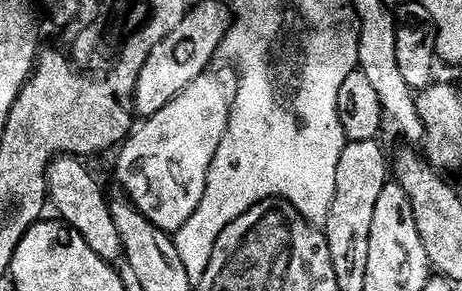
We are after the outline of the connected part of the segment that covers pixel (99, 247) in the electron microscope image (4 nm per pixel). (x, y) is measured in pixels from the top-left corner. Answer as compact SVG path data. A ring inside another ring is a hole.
M63 155L55 159L46 174L48 200L62 223L69 224L82 237L88 246L92 246L94 253L107 262L118 262L123 259L122 239L120 230L116 230L116 222L112 222L110 205L107 197L102 197L102 188L94 181L94 176L85 168L81 159Z

